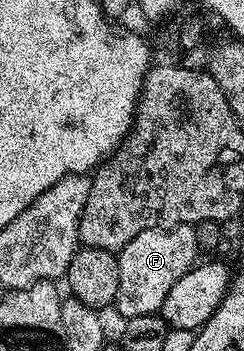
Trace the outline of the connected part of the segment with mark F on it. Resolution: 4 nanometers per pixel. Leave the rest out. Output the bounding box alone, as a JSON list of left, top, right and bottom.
[114,225,198,319]

